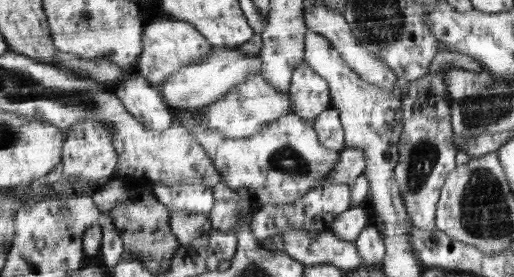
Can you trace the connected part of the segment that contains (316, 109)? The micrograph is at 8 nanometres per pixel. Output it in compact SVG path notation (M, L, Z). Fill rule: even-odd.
M305 61L296 67L290 91L291 112L307 120L315 120L322 111L333 106L328 81Z

